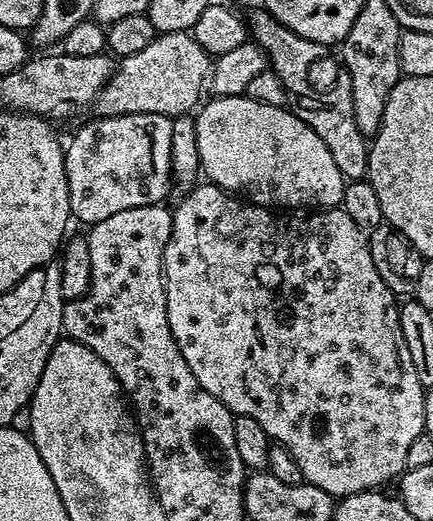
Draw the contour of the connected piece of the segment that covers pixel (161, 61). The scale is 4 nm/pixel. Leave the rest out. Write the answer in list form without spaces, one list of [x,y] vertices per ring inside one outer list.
[[[189,32],[155,36],[154,41],[144,47],[144,51],[121,58],[119,65],[122,66],[119,69],[117,66],[110,82],[97,98],[98,117],[159,113],[173,119],[189,114],[203,100],[202,88],[205,85],[207,88],[212,77],[211,54]]]

